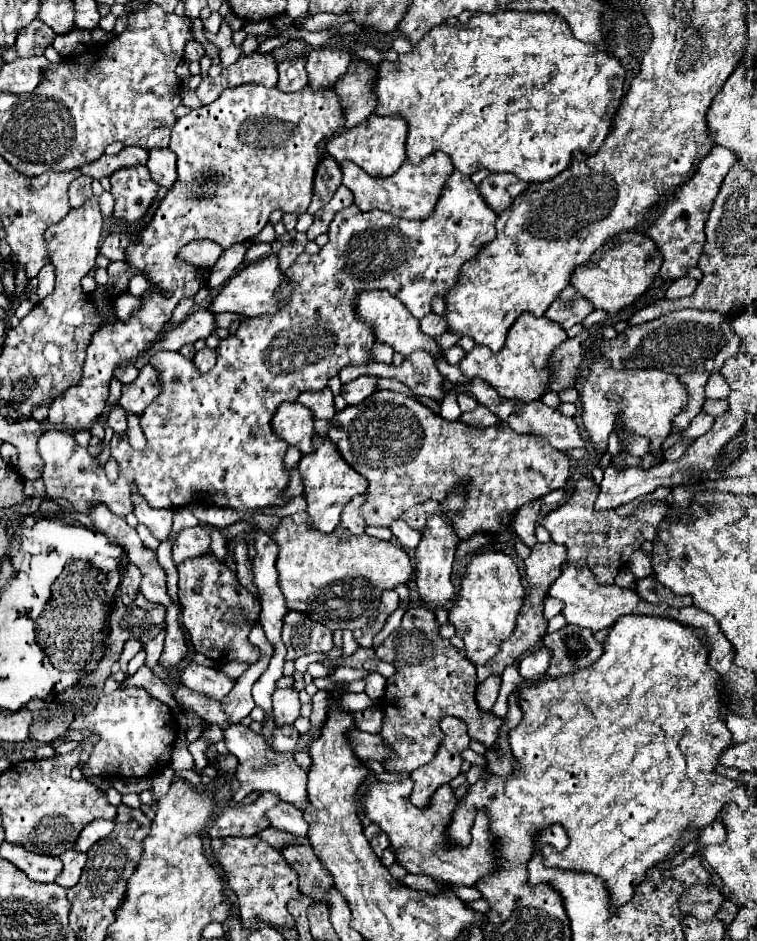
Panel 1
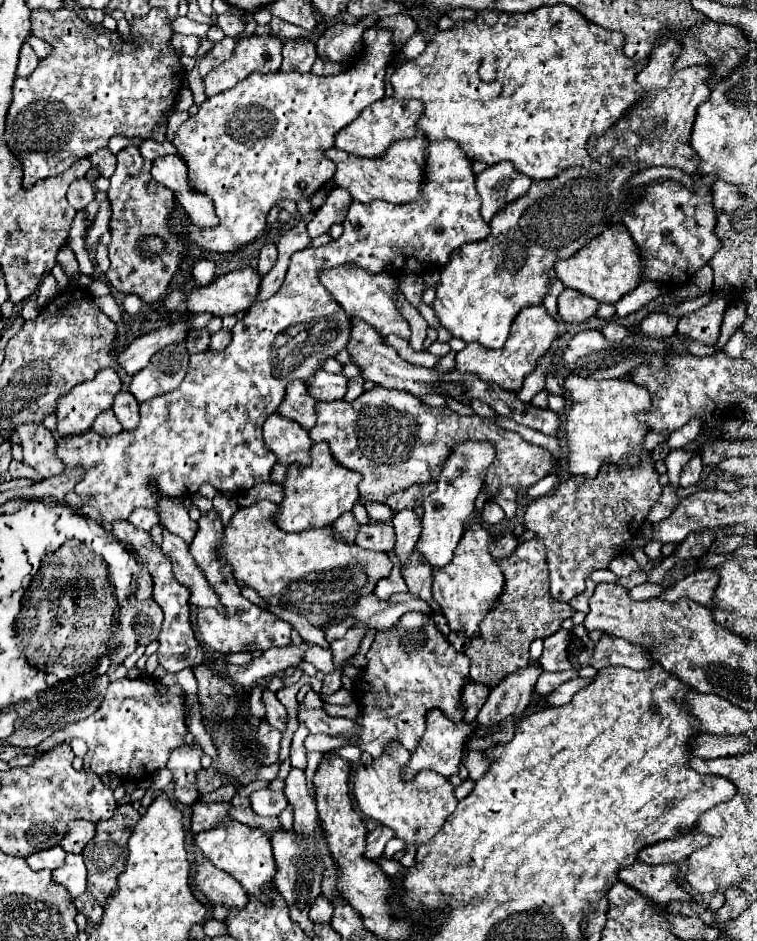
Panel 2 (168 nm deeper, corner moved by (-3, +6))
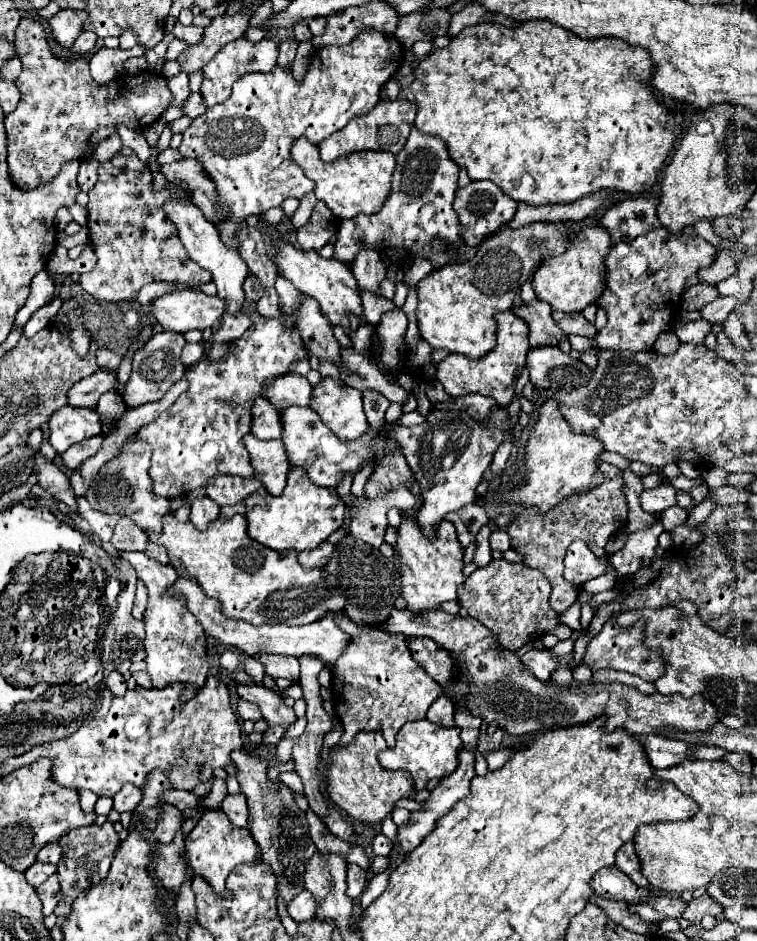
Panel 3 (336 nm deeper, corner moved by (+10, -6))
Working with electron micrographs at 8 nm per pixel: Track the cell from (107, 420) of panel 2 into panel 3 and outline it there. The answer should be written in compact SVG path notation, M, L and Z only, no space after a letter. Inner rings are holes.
M96 435L92 439L86 439L86 441L80 441L76 445L72 445L68 451L64 451L60 457L62 457L62 465L66 469L78 469L86 459L94 457L98 453L98 449L102 447L102 441L104 437L102 435Z

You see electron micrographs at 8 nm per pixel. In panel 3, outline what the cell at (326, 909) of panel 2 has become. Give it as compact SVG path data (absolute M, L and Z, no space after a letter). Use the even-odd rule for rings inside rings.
M304 889L304 893L298 893L290 903L288 903L288 915L296 921L308 921L316 915L316 901L312 901L312 893Z

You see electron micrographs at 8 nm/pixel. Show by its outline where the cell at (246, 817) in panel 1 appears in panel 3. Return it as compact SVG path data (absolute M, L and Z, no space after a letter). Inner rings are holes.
M162 803L160 805L160 817L158 817L158 823L154 829L154 837L160 843L170 843L174 833L182 827L182 817L184 817L184 813L180 813L176 807Z

